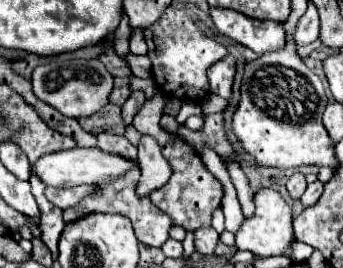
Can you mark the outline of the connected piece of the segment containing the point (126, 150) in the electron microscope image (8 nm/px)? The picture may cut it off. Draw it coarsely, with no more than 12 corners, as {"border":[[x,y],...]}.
{"border":[[99,133],[101,149],[137,159],[137,147],[125,137]]}

